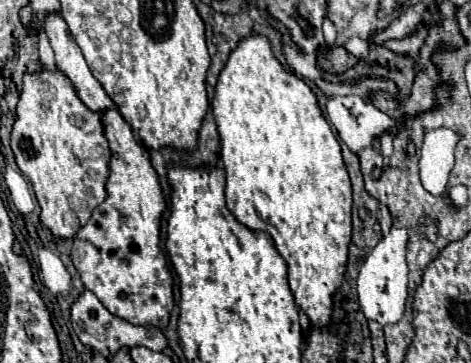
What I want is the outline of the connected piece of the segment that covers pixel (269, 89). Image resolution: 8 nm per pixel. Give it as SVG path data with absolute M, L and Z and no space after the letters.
M248 35L242 41L238 41L238 45L230 51L230 55L226 59L226 65L220 71L220 77L216 81L214 99L212 99L212 111L214 111L218 133L220 133L220 159L222 159L224 169L226 169L226 205L228 205L228 209L246 227L256 229L256 231L266 231L266 233L272 235L278 253L286 259L288 281L290 281L290 289L294 293L296 303L308 315L310 325L326 327L330 323L330 315L332 315L332 295L340 287L344 271L346 271L348 243L350 243L350 233L352 233L352 221L350 221L352 189L350 189L350 179L348 179L348 173L346 173L346 167L344 167L344 159L342 159L342 153L340 153L340 143L338 143L336 135L332 133L328 121L324 119L316 95L312 93L312 89L302 79L298 79L294 73L290 73L276 59L276 55L272 51L272 43L268 41L268 37L264 37L264 35Z

